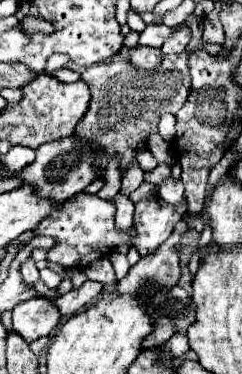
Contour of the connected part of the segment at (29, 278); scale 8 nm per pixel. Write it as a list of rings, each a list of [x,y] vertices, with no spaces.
[[[26,259],[26,261],[22,263],[22,269],[20,269],[20,271],[22,271],[22,279],[24,279],[28,285],[32,285],[32,283],[36,283],[36,281],[40,279],[34,259]]]

